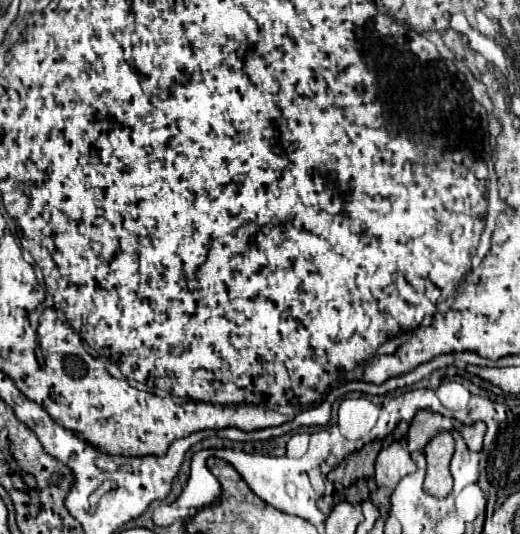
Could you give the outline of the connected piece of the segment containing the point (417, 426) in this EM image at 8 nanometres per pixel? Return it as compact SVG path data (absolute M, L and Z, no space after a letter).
M418 411L410 423L408 431L408 449L412 455L422 453L426 443L436 437L442 431L452 431L452 429L462 429L464 425L452 417L444 417L434 411Z

